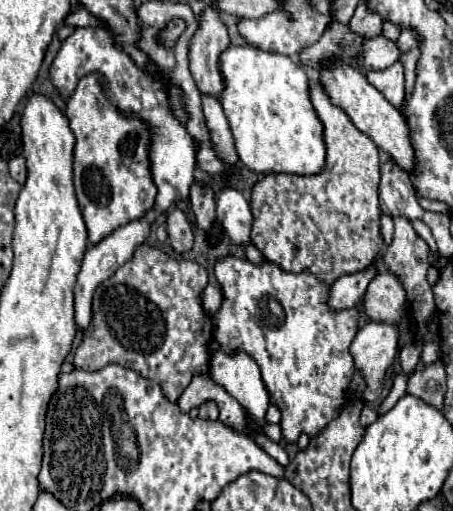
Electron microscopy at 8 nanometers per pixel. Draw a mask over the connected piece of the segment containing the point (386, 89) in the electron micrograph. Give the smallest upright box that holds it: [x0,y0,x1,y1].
[367,63,405,107]

